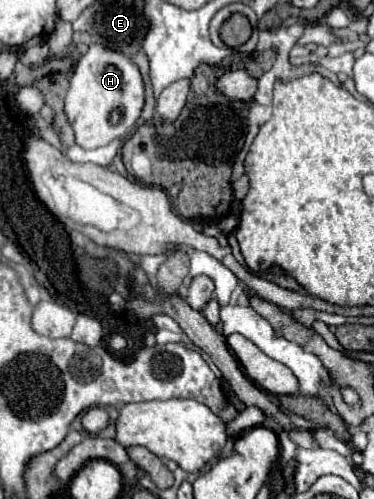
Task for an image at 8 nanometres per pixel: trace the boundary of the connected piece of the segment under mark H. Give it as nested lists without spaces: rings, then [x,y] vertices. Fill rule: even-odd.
[[[92,44],[76,62],[64,106],[64,114],[76,134],[76,144],[92,150],[120,136],[128,136],[140,118],[142,106],[144,84],[138,68],[124,54],[106,50],[102,44]]]

